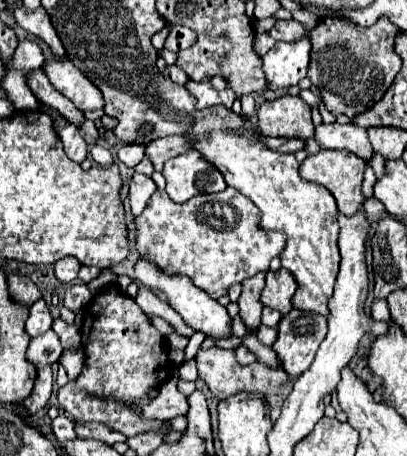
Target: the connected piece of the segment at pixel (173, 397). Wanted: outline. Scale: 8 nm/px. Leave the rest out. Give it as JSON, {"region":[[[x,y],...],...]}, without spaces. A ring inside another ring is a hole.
{"region":[[[178,368],[173,370],[172,377],[160,387],[160,395],[140,409],[140,417],[154,421],[170,421],[188,411],[188,401],[177,388]]]}

